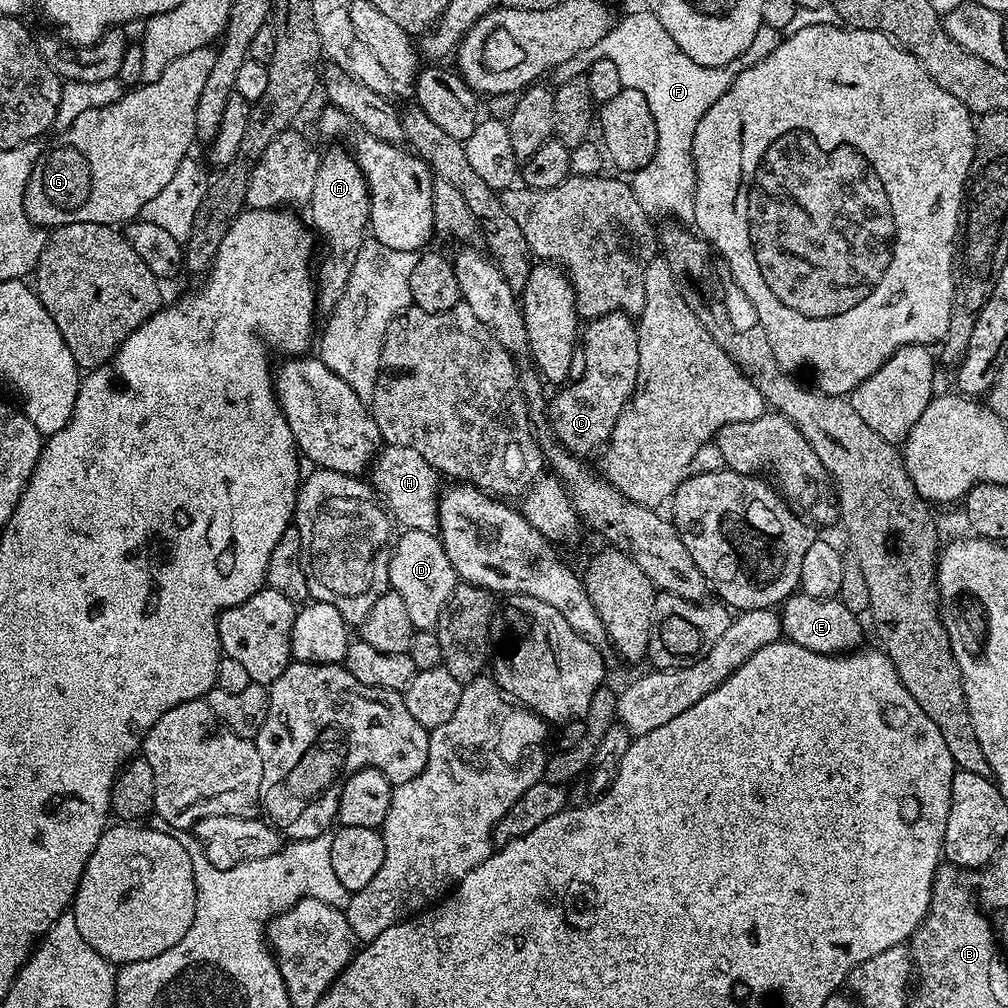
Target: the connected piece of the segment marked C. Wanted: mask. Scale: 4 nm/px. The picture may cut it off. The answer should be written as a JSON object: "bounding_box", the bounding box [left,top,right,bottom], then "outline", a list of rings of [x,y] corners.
{"bounding_box":[546,312,638,458],"outline":[[[611,312],[593,316],[587,324],[582,332],[583,339],[584,336],[588,339],[584,352],[585,372],[580,380],[561,387],[557,391],[561,392],[546,404],[546,422],[552,427],[561,448],[581,458],[603,449],[611,440],[614,426],[631,400],[638,378],[637,321],[624,312]]]}

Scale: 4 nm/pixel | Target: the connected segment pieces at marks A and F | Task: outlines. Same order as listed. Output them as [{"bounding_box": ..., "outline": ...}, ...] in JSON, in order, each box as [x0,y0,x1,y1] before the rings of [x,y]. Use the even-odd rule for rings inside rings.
[{"bounding_box":[308,148,369,310],"outline":[[[340,148],[324,152],[320,159],[314,190],[308,203],[311,227],[326,242],[326,256],[316,270],[317,305],[325,310],[335,307],[350,280],[356,256],[365,242],[369,227],[368,184],[355,157]]]},{"bounding_box":[550,11,737,222],"outline":[[[639,11],[621,20],[619,17],[606,38],[552,69],[550,80],[553,80],[551,83],[555,87],[560,87],[569,80],[587,75],[590,66],[598,58],[610,58],[625,88],[642,90],[646,102],[650,102],[650,114],[654,114],[654,126],[658,130],[658,146],[654,150],[654,158],[650,158],[650,162],[646,162],[646,166],[639,168],[631,177],[634,194],[638,202],[642,202],[642,210],[646,210],[653,218],[673,216],[672,220],[676,222],[692,222],[696,193],[696,167],[692,161],[694,130],[698,130],[702,114],[706,114],[706,110],[710,110],[710,106],[714,106],[714,102],[726,94],[737,69],[732,66],[698,66],[694,58],[686,58],[686,54],[682,54],[678,42],[666,34],[666,26],[658,22],[653,12]]]}]

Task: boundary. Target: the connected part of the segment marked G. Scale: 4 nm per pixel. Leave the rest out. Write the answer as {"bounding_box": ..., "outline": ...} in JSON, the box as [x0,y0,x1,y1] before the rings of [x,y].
{"bounding_box":[24,46,216,230],"outline":[[[202,46],[198,50],[190,50],[190,54],[172,56],[157,80],[141,83],[136,86],[141,88],[133,92],[125,91],[113,104],[82,110],[70,125],[69,144],[60,144],[49,152],[48,149],[41,151],[36,165],[32,167],[24,191],[28,221],[39,228],[51,230],[74,222],[120,226],[137,219],[146,202],[165,189],[179,164],[191,153],[188,151],[196,140],[198,94],[202,94],[202,86],[214,67],[216,51],[215,47]]]}

